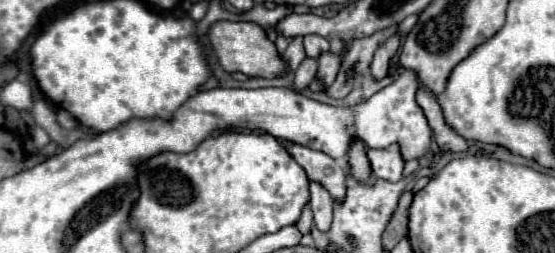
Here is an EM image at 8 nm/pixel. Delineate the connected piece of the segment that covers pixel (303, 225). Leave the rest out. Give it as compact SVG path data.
M310 204L304 207L300 219L296 222L298 230L304 234L310 234L313 226L313 213L310 209Z

